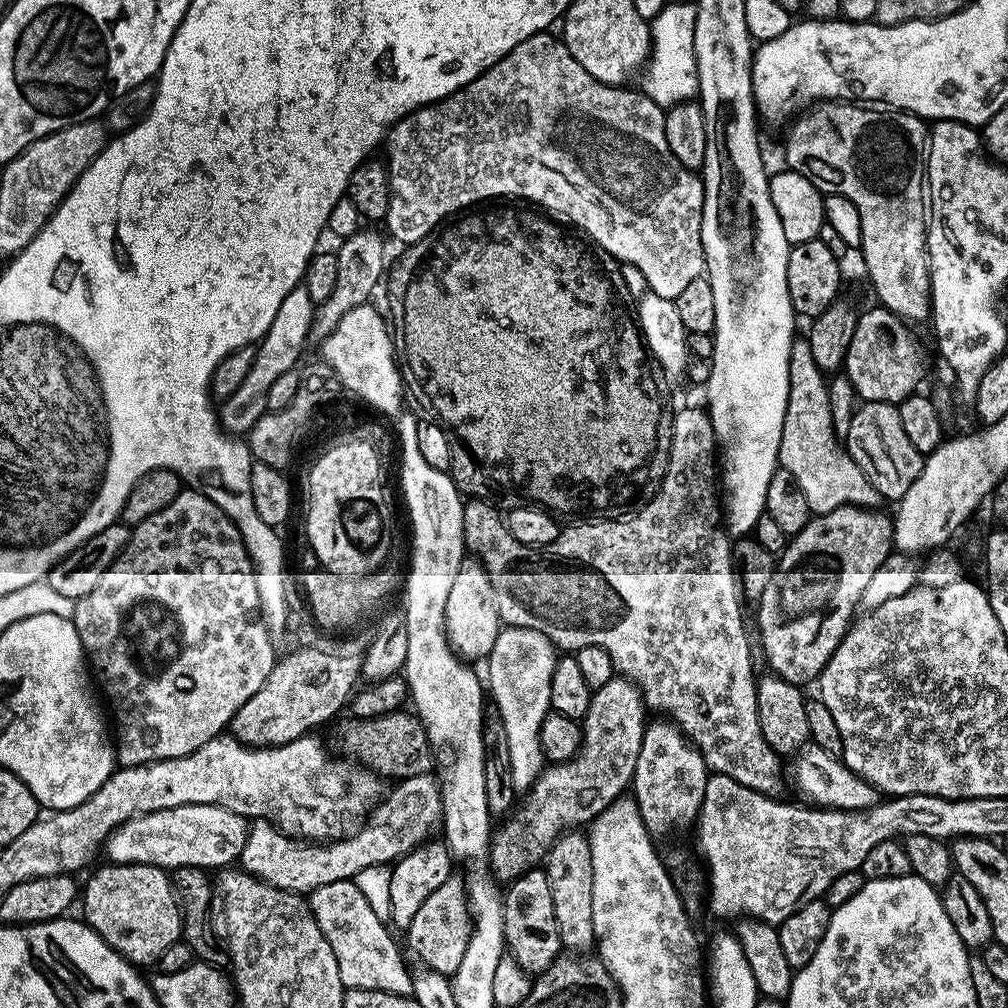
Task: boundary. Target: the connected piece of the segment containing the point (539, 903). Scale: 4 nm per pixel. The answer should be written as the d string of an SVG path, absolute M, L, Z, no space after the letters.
M532 866L523 875L511 881L507 888L502 896L504 942L507 951L516 959L518 966L522 966L524 972L544 972L562 952L558 922L554 918L554 901L550 898L550 882L546 882L543 867Z

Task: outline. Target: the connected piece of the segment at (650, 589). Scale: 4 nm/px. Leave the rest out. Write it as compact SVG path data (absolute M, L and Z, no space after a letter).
M703 407L700 408L680 408L675 409L672 418L672 441L670 442L670 450L668 451L668 472L664 475L664 481L660 483L660 488L656 492L656 497L653 500L644 505L643 508L639 509L637 514L629 515L627 518L600 518L595 522L576 522L573 528L565 527L561 531L560 536L552 544L547 544L544 548L531 548L526 546L522 542L518 542L518 538L514 538L508 533L508 526L505 517L502 515L501 509L497 508L496 505L488 503L486 500L477 500L475 498L469 499L464 505L464 547L475 559L479 560L483 564L486 574L490 578L490 586L494 586L494 594L496 595L496 605L498 606L498 614L500 615L501 625L510 628L529 628L530 630L538 630L538 634L546 634L546 638L550 638L550 642L556 645L557 649L563 650L565 653L575 653L577 649L584 647L600 647L604 651L609 652L609 656L612 659L615 671L619 675L624 676L628 680L633 680L635 684L640 688L640 693L644 695L645 705L649 709L652 708L656 711L656 714L663 714L671 723L675 724L685 736L688 737L689 741L695 748L700 749L702 758L708 763L709 769L715 775L725 776L726 778L734 778L734 782L738 782L742 786L746 786L750 790L755 792L763 792L765 796L775 797L776 792L780 788L780 764L782 764L781 757L776 755L776 751L770 746L770 742L766 742L766 738L762 734L762 726L758 722L758 706L756 705L756 682L757 677L751 672L751 658L750 658L750 635L746 629L744 629L744 612L740 609L742 605L742 593L738 587L738 581L736 578L736 569L732 562L732 544L730 543L730 537L726 531L725 525L722 523L722 500L718 495L718 441L714 434L714 426L712 420L708 416L707 411Z

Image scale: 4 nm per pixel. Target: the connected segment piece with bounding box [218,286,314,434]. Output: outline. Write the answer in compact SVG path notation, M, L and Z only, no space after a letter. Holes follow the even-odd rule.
M297 286L282 298L282 306L278 306L278 314L274 314L274 322L270 322L270 330L263 340L255 345L254 366L250 366L250 374L246 374L242 386L230 394L219 405L218 419L221 428L229 434L246 434L268 411L266 394L270 392L272 383L286 374L286 370L296 368L301 363L300 355L304 346L310 342L311 324L314 306L310 302L310 294L306 294L303 286ZM300 360L300 361L299 361Z

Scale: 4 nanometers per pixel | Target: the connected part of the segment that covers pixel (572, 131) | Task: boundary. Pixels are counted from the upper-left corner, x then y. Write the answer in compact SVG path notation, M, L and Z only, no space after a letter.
M545 30L526 38L526 42L518 42L514 50L510 50L494 66L485 68L484 73L474 82L470 82L464 88L460 88L454 94L450 94L445 100L439 100L436 104L428 104L425 108L419 108L403 116L388 129L386 145L388 144L388 224L387 235L400 243L400 246L417 244L420 239L431 232L442 220L449 216L476 206L479 200L488 200L491 196L521 196L524 200L533 200L541 209L563 218L569 225L575 226L581 233L587 234L602 246L620 264L633 264L642 270L651 292L658 294L667 300L675 300L686 282L694 282L705 271L704 251L702 250L702 206L704 205L704 181L697 173L691 172L674 154L670 154L670 146L666 146L666 130L664 129L665 109L655 104L643 91L631 92L631 87L603 84L598 82L570 54L570 50L564 45L559 35L551 36L551 31Z

